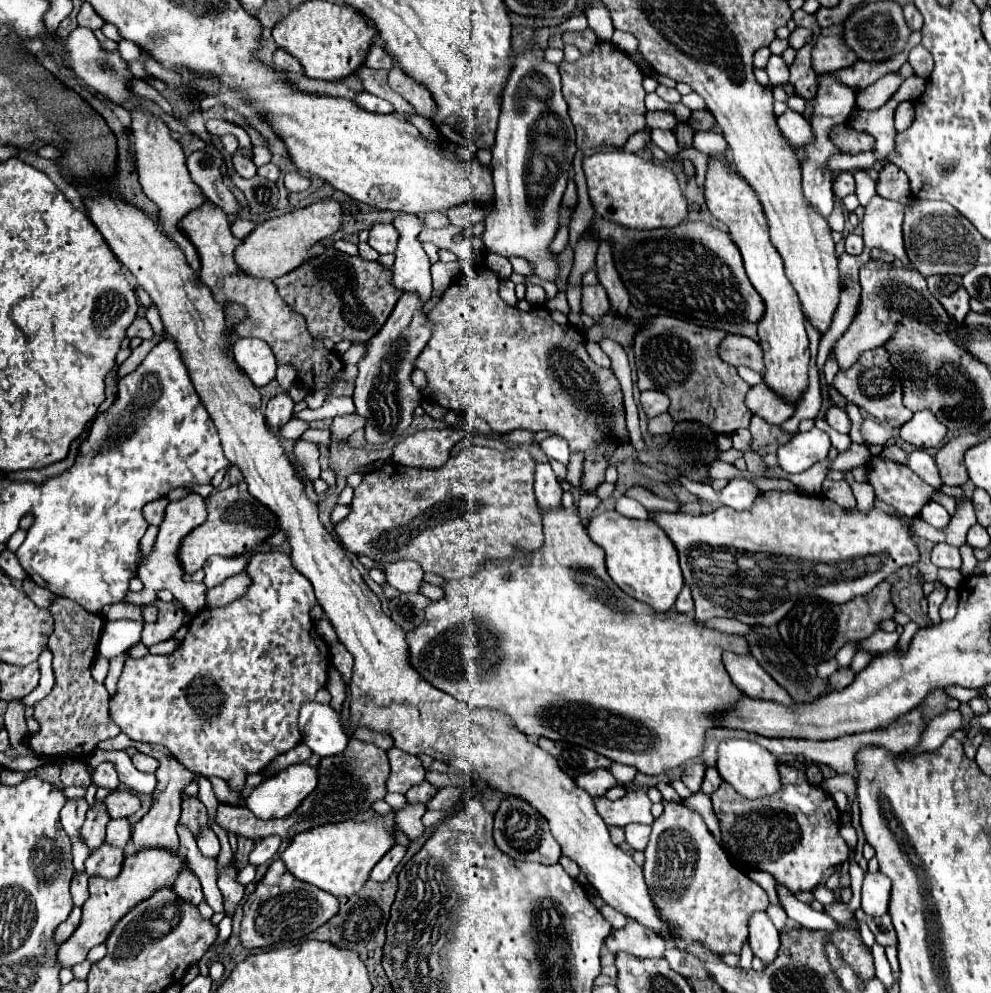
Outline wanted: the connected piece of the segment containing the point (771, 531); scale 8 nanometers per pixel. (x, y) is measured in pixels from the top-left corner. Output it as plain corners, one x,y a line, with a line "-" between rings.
769,490
759,494
759,500
743,512
727,506
703,516
657,512
655,522
667,532
679,552
685,582
693,592
695,616
699,620
707,620
702,623
703,626
737,635
747,634
755,624
777,626
793,604
805,596
845,604
855,596
871,592
901,566
913,566
919,562
919,548
913,542
911,526
901,516
887,514
877,506
869,512
861,512
857,508
841,510
833,500
825,496
821,498
809,494
805,496
803,492

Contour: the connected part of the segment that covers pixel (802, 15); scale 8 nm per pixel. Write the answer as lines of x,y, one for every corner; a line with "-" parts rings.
797,10
797,12
793,12
793,20
795,20
799,26
811,28
811,30
815,32
815,36
819,36
821,28
817,26
817,22
815,22
815,16
813,16
813,14
807,14
807,12
803,12
803,10

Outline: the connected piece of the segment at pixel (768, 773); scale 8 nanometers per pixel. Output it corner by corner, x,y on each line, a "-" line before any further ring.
723,740
719,744
719,758
717,758
717,770
721,778
735,788
745,798
761,798
761,796
771,796
781,788
781,778
779,778
779,760
775,754
769,750
761,748
759,744
751,740

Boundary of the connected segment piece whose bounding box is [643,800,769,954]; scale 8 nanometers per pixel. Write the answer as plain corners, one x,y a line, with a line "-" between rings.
663,800
663,814
653,822
653,832
649,838
645,854
645,884
651,892
651,900
655,900
655,908
663,912
663,920
667,924
675,924
679,932
683,932
683,944
691,944
691,940
699,940
703,948
715,954
741,954
743,944
747,942
747,924
755,912
765,912
769,906
765,890
737,870
723,848
715,842
713,834
707,830
703,818
689,810
679,802

